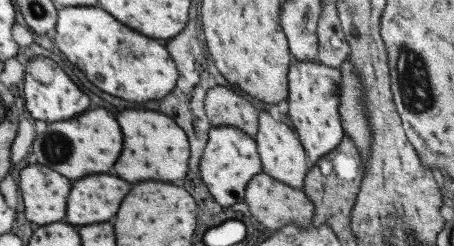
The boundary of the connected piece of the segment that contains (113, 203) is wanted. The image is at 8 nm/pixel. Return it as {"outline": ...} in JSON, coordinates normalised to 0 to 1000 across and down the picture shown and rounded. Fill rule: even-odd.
{"outline":[[[214,707],[165,732],[148,805],[139,902],[148,911],[209,911],[253,878],[262,821],[280,789],[284,748],[258,715]]]}

